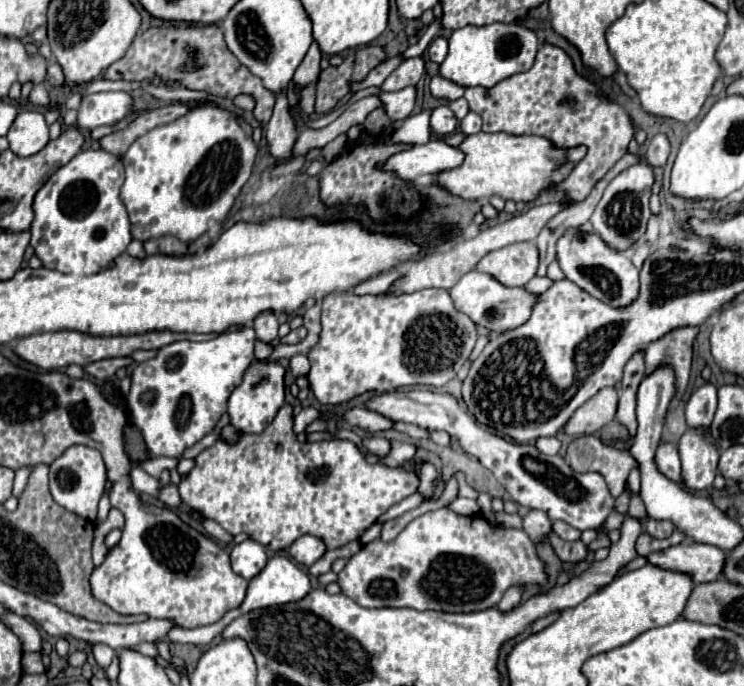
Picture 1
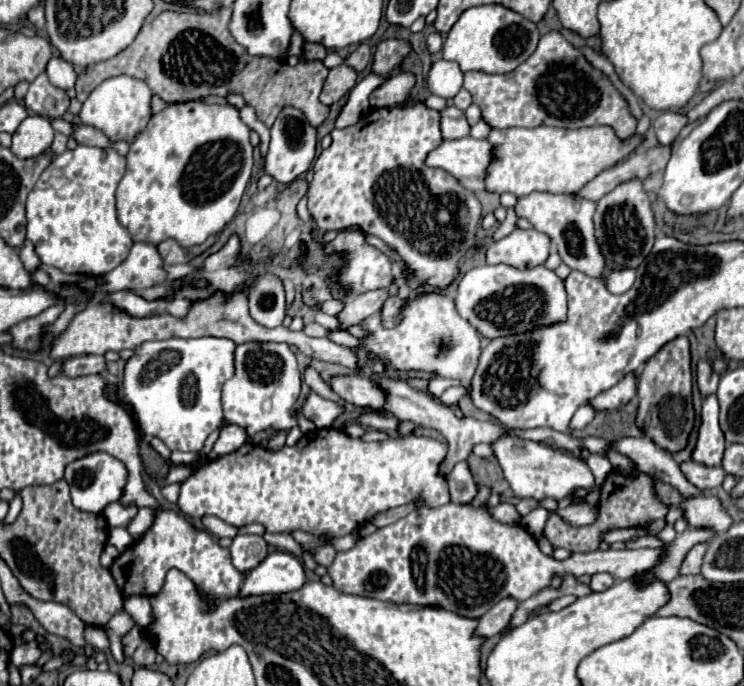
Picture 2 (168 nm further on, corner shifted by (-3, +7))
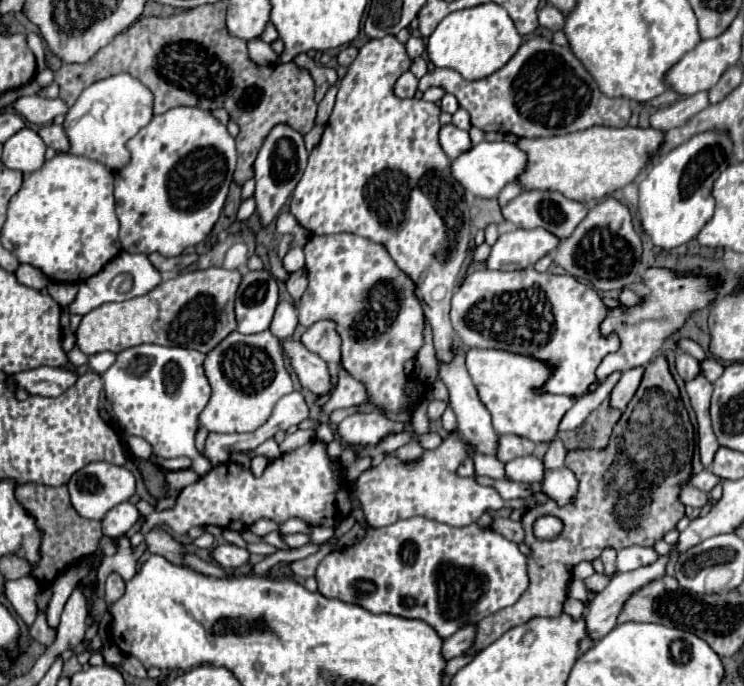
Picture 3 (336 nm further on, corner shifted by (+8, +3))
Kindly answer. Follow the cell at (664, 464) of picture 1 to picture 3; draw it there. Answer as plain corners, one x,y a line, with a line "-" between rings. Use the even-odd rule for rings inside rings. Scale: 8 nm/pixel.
703,470
703,472
699,472
699,474
695,474
695,476
691,478
691,484
693,484
695,488
703,490
703,492
711,492
719,482
721,482
721,478
715,476
715,474
709,472
709,470

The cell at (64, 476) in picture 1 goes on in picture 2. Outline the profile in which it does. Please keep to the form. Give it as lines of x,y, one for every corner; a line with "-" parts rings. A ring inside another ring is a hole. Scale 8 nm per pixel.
92,452
92,454
86,454
84,458
70,462
64,470
64,480
70,486
72,504
82,512
96,512
98,514
104,510
106,504
116,502
122,496
126,468
124,468
124,464
120,464
120,460
116,460
108,452

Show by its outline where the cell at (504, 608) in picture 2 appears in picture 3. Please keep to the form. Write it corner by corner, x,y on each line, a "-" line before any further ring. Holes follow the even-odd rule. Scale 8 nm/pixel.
475,626
459,628
451,638
443,640
441,656
443,656
445,660
451,660
451,658
455,658
455,656
461,656
461,654
473,644
473,636
475,636

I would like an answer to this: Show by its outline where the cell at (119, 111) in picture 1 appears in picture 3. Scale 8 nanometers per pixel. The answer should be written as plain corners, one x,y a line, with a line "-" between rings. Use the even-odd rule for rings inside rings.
115,74
93,82
81,92
77,102
65,114
63,130
69,138
69,154
85,156
101,162
109,172
117,172
129,164
131,156
127,140
135,136
153,118
153,92
131,74

